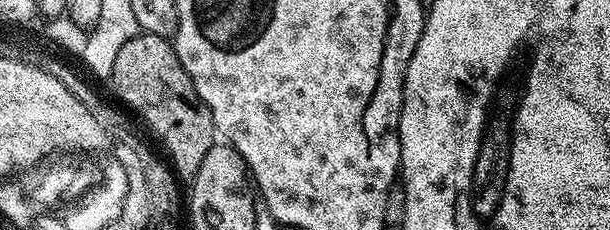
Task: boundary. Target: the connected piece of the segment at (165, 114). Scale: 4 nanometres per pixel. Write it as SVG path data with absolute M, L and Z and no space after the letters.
M138 32L137 36L132 37L119 50L119 55L115 55L113 64L113 76L111 78L113 89L117 92L117 97L125 105L130 105L139 116L145 120L145 125L165 144L165 149L169 152L167 156L168 164L172 171L182 182L191 183L199 171L199 163L203 163L207 151L215 143L215 130L211 111L203 99L195 91L183 63L179 63L177 52L174 51L172 44L166 38L159 35Z

